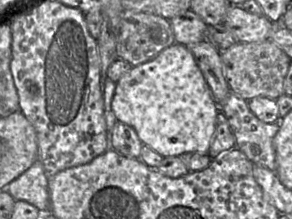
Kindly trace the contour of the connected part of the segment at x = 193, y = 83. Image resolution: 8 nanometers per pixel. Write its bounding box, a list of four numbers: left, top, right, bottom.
[111,43,220,158]

